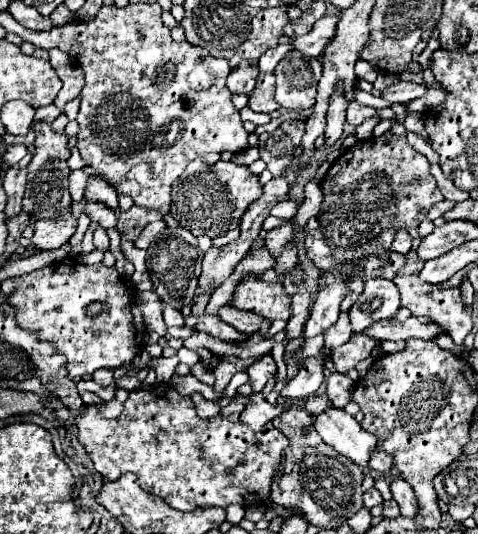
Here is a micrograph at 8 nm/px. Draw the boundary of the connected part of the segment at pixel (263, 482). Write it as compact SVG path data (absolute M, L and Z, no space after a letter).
M162 383L152 389L134 389L124 403L124 411L116 419L104 419L94 407L86 407L76 417L80 431L78 441L86 447L96 471L104 479L116 481L122 473L132 471L136 473L142 489L162 497L174 509L192 511L196 507L226 507L230 503L238 503L242 507L264 503L270 495L270 481L280 465L284 447L288 447L288 439L272 425L264 425L260 431L252 431L242 425L240 413L250 397L252 395L232 397L230 405L222 407L214 419L200 419L192 399L180 395L172 385Z

